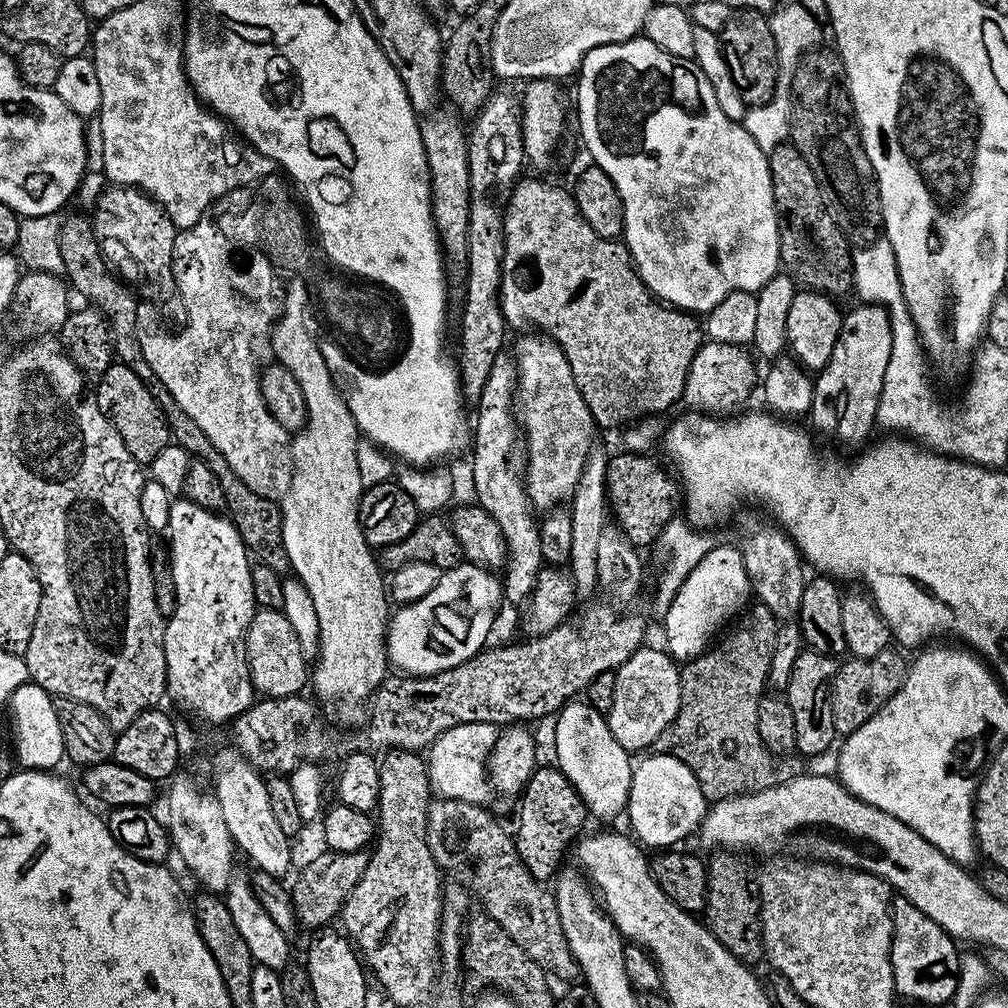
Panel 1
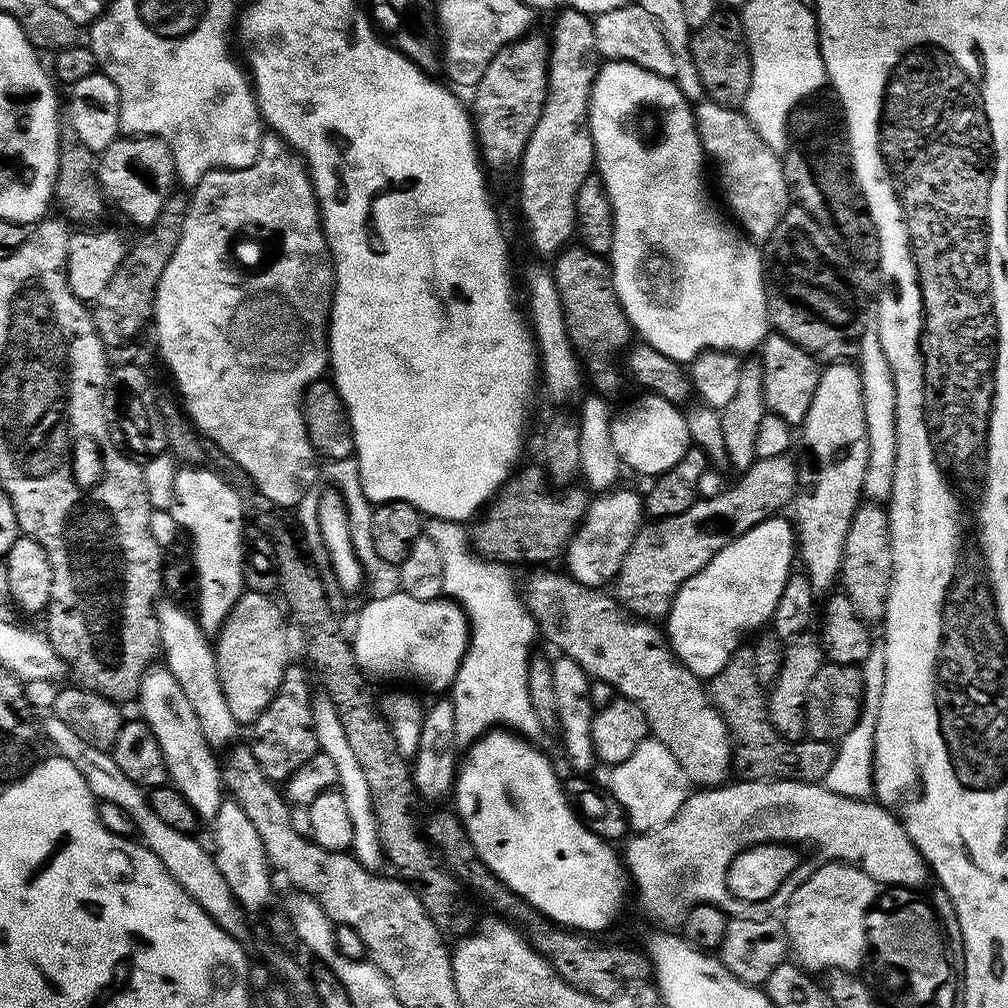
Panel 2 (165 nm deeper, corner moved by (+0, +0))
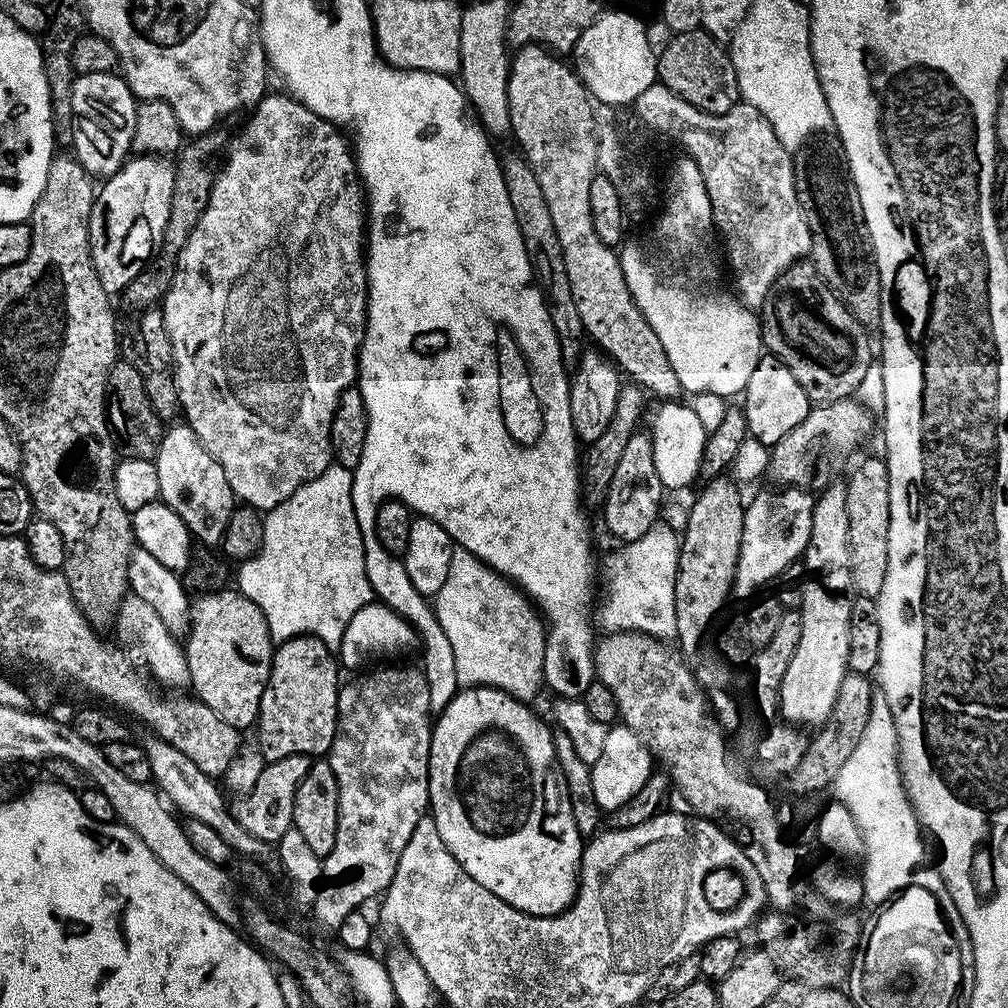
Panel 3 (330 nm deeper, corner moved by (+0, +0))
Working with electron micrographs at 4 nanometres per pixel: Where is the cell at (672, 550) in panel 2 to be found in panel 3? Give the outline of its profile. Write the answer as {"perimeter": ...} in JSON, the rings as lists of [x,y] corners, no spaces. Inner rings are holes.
{"perimeter":[[[845,398],[809,409],[798,427],[771,445],[768,466],[765,469],[767,479],[770,478],[773,485],[784,488],[806,488],[816,474],[823,448],[834,449],[835,456],[840,460],[848,457],[872,430],[871,416],[855,400]]]}

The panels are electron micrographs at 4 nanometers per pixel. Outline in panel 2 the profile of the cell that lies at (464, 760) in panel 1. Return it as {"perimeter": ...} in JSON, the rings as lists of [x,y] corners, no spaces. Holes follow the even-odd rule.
{"perimeter":[[[429,519],[426,534],[442,557],[443,595],[456,601],[468,616],[468,648],[450,689],[457,745],[473,744],[497,726],[536,738],[532,736],[541,735],[542,729],[530,704],[527,674],[538,629],[518,591],[518,580],[516,584],[512,577],[513,569],[477,554],[470,543],[469,529],[459,520]]]}

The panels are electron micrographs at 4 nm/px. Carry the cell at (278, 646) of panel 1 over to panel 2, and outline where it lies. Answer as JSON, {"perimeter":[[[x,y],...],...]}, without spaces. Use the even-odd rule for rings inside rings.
{"perimeter":[[[245,591],[244,595],[238,598],[238,602],[234,602],[220,631],[214,636],[218,682],[222,686],[226,706],[230,706],[230,714],[234,714],[237,725],[240,726],[252,725],[260,716],[260,712],[270,706],[270,702],[280,691],[284,671],[290,667],[290,624],[286,619],[285,609],[272,599],[271,595],[263,596],[257,592]]]}

